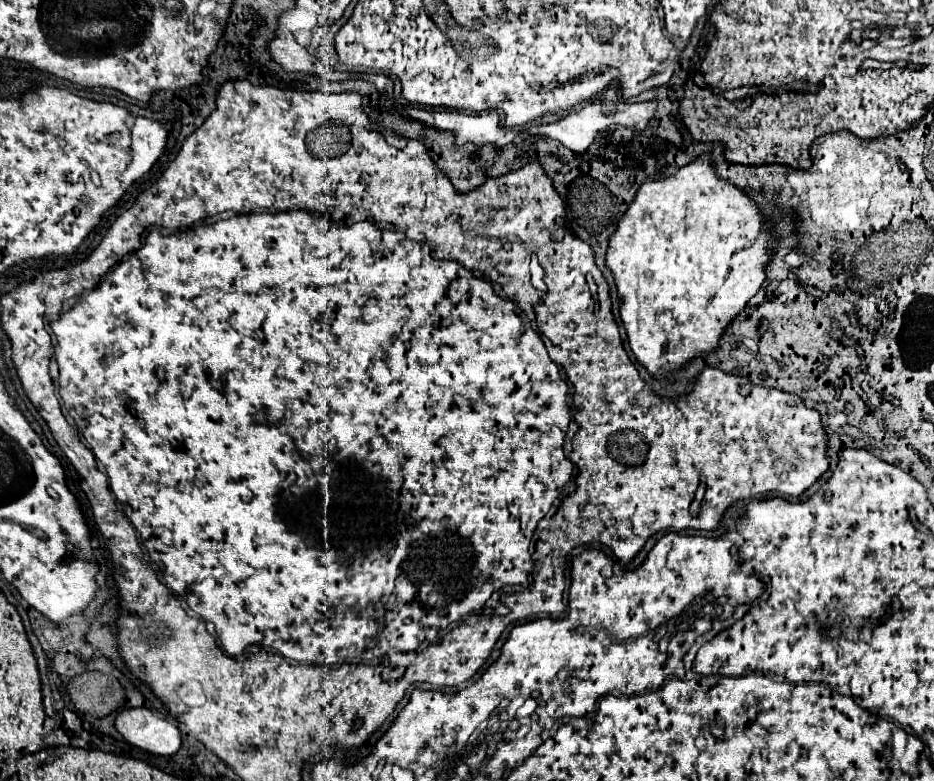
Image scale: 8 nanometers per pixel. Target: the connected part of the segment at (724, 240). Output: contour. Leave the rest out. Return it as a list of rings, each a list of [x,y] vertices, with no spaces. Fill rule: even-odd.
[[[709,153],[681,167],[675,175],[651,175],[639,187],[633,203],[609,237],[605,265],[613,273],[617,285],[617,295],[621,299],[619,311],[629,347],[653,379],[669,381],[695,357],[719,349],[727,327],[743,313],[749,299],[767,279],[765,269],[777,249],[771,237],[771,223],[765,223],[765,231],[761,229],[759,205],[715,173]]]

